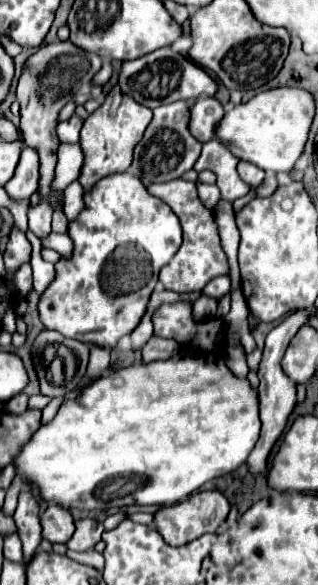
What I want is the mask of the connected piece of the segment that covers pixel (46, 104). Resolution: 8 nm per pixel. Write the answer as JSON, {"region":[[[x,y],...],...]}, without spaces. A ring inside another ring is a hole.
{"region":[[[56,41],[40,47],[36,53],[32,53],[24,67],[22,75],[16,85],[16,99],[20,103],[20,133],[24,145],[32,147],[40,157],[40,181],[38,181],[38,193],[40,199],[48,199],[54,211],[64,209],[64,191],[54,191],[52,181],[56,175],[56,163],[58,163],[58,115],[60,109],[72,101],[72,97],[78,93],[80,87],[88,85],[92,77],[100,71],[102,59],[98,55],[92,55],[70,41]]]}

